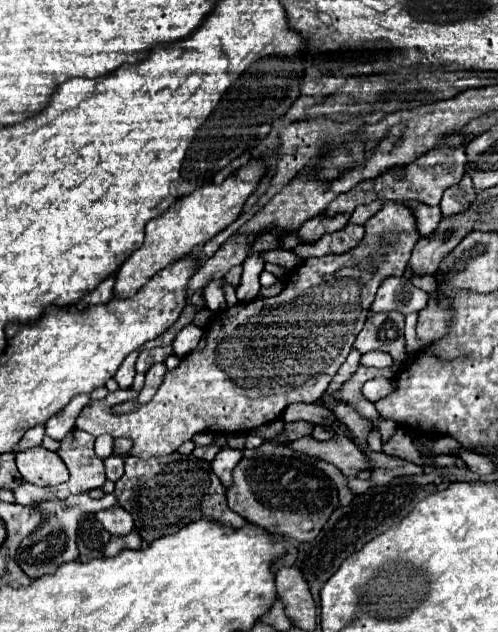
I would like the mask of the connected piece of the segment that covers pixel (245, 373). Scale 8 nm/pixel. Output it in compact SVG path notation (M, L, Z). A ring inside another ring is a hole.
M387 202L373 218L369 218L369 220L365 222L365 236L363 236L363 240L361 240L351 252L347 252L347 254L329 254L329 256L323 256L323 258L307 258L307 260L303 260L303 264L297 268L297 272L291 272L291 276L289 276L289 280L287 280L287 284L285 284L285 288L283 288L283 292L281 292L279 296L273 296L273 298L255 298L255 300L245 302L245 304L239 302L239 304L235 304L233 308L227 308L227 310L217 312L217 314L215 314L215 320L213 320L211 326L207 328L207 344L205 344L205 348L203 348L203 350L193 350L193 352L189 352L189 354L181 360L181 364L179 364L175 370L169 370L169 372L165 374L165 380L163 380L163 384L159 386L157 394L155 394L147 404L143 404L143 406L139 406L139 408L135 408L133 412L127 412L127 414L115 414L115 412L113 412L113 406L123 404L123 402L129 402L129 400L137 400L137 392L132 388L117 389L114 392L109 392L103 400L91 400L91 402L81 410L81 414L77 416L75 428L85 430L85 432L89 432L89 434L93 434L93 436L109 434L109 436L113 436L113 438L129 438L129 440L133 440L133 446L131 446L129 454L147 460L147 458L151 458L151 456L165 456L165 454L177 452L177 448L179 448L181 444L185 444L187 440L191 440L191 438L193 438L195 434L199 434L199 432L211 432L211 434L239 434L239 432L247 432L247 430L253 432L253 430L259 428L259 426L265 426L265 424L271 424L273 420L279 420L281 414L283 414L283 410L285 410L289 404L293 404L293 402L317 402L317 400L321 400L321 396L325 394L329 382L333 380L333 376L337 374L339 366L345 362L347 354L351 352L353 342L355 342L357 334L361 332L361 328L363 328L363 324L365 324L367 312L369 312L369 308L371 308L371 302L375 300L377 288L381 286L381 282L383 282L387 276L403 276L405 266L407 266L407 260L409 260L411 250L413 250L413 246L417 244L417 240L419 240L419 232L415 230L415 218L413 218L411 210L409 210L407 206L403 206L403 204L399 204L399 202Z

